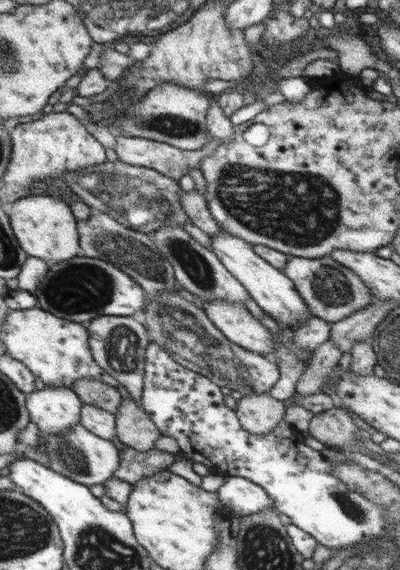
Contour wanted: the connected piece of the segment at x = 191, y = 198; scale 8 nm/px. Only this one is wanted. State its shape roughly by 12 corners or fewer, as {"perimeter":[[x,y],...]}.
{"perimeter":[[181,189],[182,205],[192,223],[211,238],[222,228],[204,196]]}

